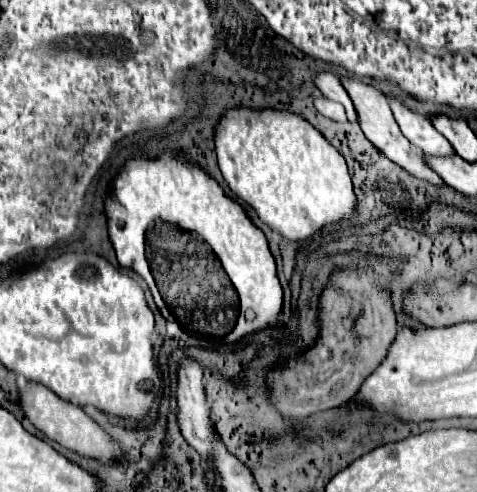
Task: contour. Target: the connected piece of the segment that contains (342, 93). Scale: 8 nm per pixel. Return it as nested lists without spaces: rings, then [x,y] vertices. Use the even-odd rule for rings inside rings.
[[[321,72],[321,74],[315,78],[315,84],[317,84],[317,88],[321,90],[323,96],[327,96],[329,100],[335,100],[335,102],[339,102],[339,104],[343,104],[345,110],[347,110],[349,122],[355,122],[355,124],[357,124],[355,106],[353,106],[347,90],[341,86],[341,82],[339,82],[337,76],[333,76],[331,72]]]

